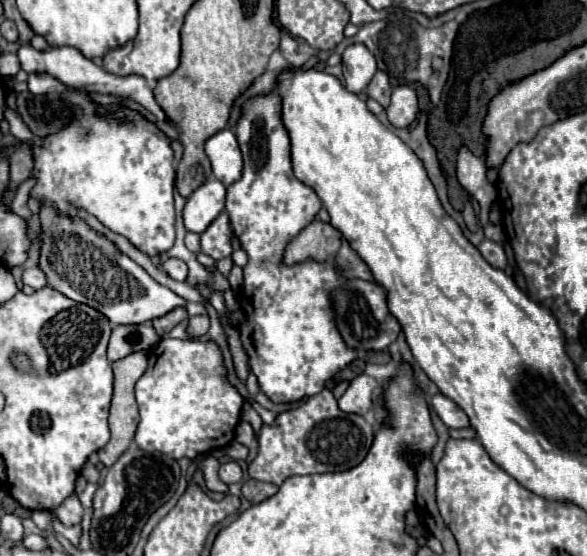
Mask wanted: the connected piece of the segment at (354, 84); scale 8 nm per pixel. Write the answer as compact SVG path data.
M350 45L342 53L342 73L344 73L344 85L348 85L348 91L360 93L366 89L366 85L376 75L376 61L374 55L364 45Z

